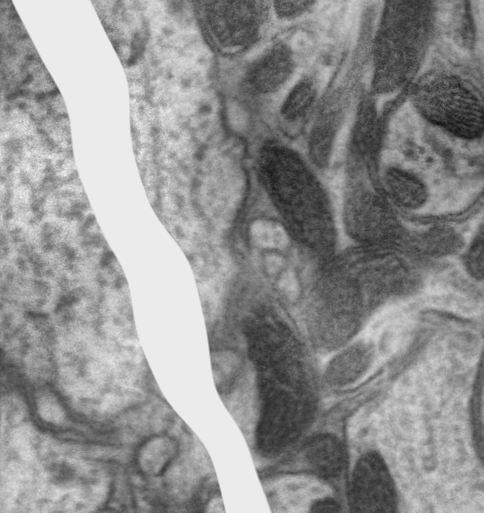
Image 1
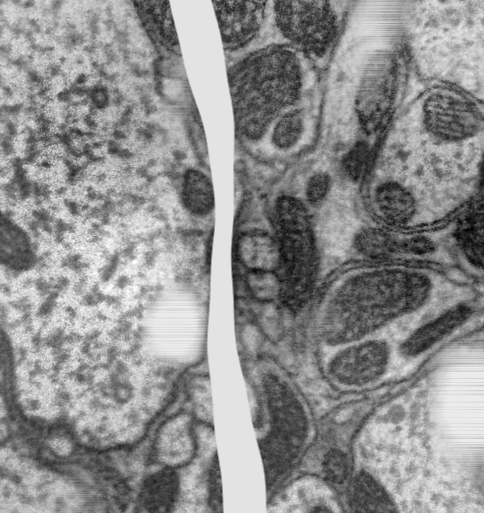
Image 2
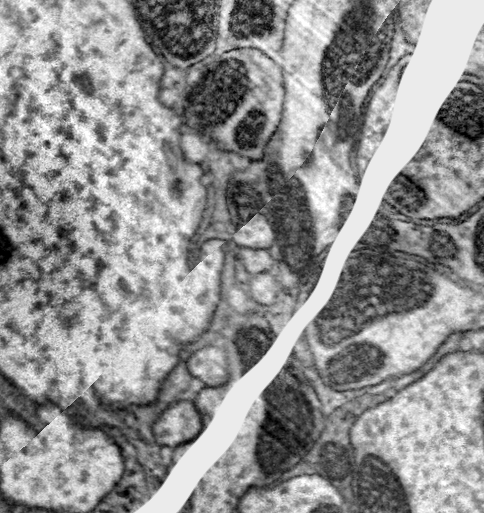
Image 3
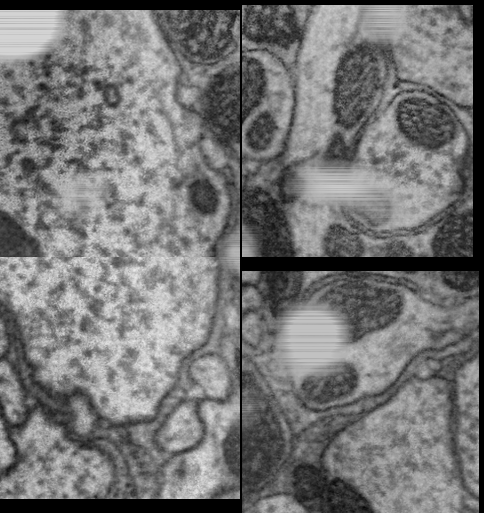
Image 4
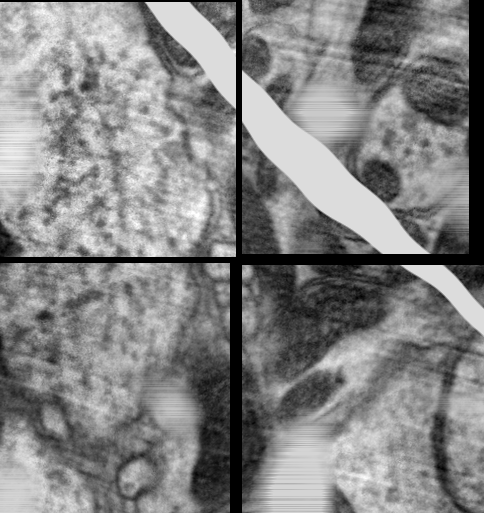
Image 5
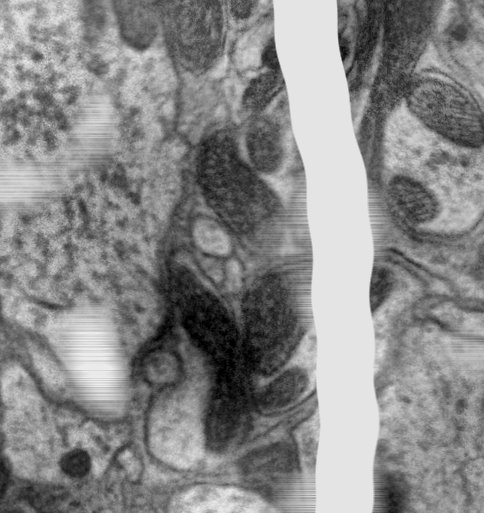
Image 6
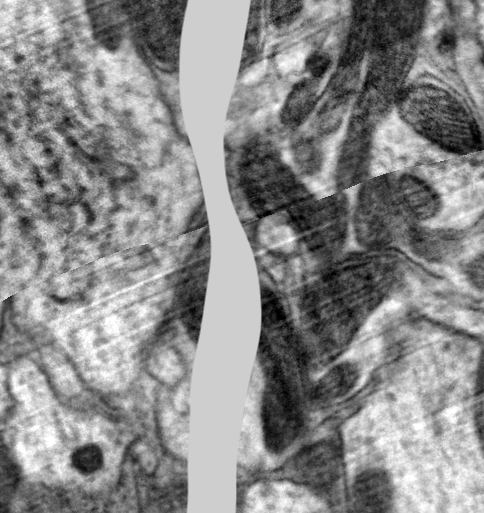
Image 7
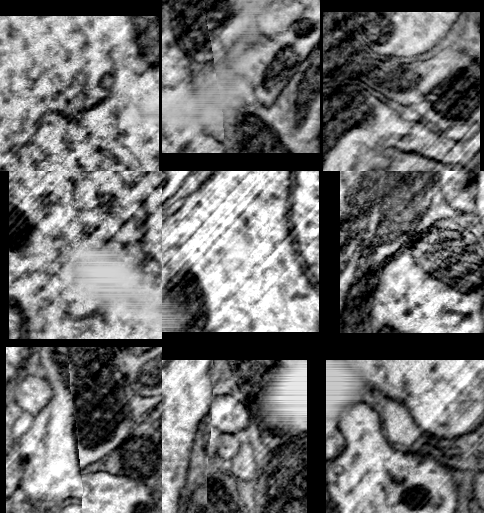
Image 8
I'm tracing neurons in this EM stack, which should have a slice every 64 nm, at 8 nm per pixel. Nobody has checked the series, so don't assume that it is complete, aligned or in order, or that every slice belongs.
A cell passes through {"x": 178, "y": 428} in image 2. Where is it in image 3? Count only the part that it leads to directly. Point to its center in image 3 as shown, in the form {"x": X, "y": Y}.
{"x": 182, "y": 423}

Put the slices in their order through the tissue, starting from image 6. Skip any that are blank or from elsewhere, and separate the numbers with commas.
6, 7, 8, 1, 5, 3, 4, 2

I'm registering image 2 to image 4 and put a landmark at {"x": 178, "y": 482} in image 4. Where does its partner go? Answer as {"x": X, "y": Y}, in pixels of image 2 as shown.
{"x": 163, "y": 500}

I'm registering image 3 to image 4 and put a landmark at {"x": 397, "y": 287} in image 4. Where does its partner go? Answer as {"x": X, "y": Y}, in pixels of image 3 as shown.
{"x": 433, "y": 269}

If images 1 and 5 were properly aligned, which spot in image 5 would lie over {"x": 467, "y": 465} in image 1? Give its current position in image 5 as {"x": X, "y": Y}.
{"x": 433, "y": 496}

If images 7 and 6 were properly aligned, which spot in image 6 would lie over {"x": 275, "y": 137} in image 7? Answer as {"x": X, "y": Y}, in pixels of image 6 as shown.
{"x": 232, "y": 133}

